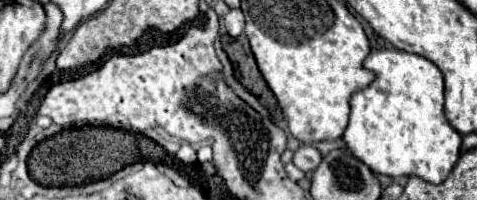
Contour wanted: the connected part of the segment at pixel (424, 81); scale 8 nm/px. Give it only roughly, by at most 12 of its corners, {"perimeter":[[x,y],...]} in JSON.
{"perimeter":[[373,50],[345,146],[375,174],[443,182],[461,134],[443,74]]}

